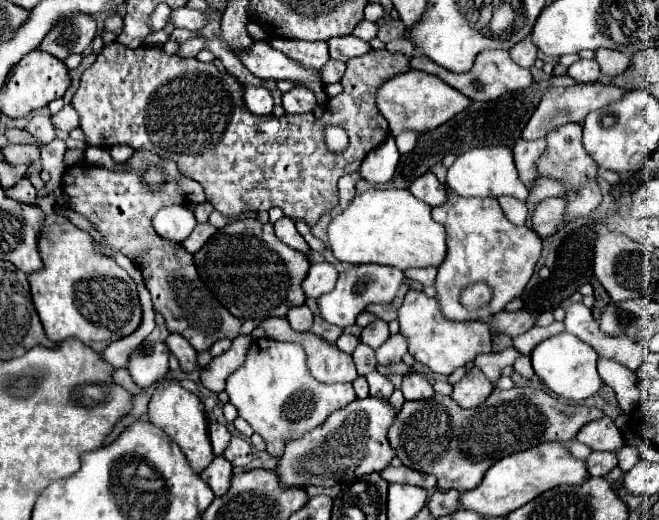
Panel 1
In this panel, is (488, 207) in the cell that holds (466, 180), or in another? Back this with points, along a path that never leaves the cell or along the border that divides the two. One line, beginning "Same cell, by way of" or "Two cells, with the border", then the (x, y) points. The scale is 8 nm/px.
Two cells, with the border (446, 187), (452, 189), (452, 191), (455, 191), (458, 195), (461, 195), (462, 197), (497, 198)

